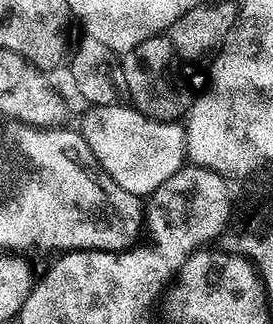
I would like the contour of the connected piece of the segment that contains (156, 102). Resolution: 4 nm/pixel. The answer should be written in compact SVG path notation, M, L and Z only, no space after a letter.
M165 35L150 37L129 52L122 54L120 63L122 74L128 83L128 95L130 104L142 112L145 116L165 122L178 122L186 118L191 109L193 93L190 93L179 81L171 78L171 61L173 62L173 50L171 41Z

